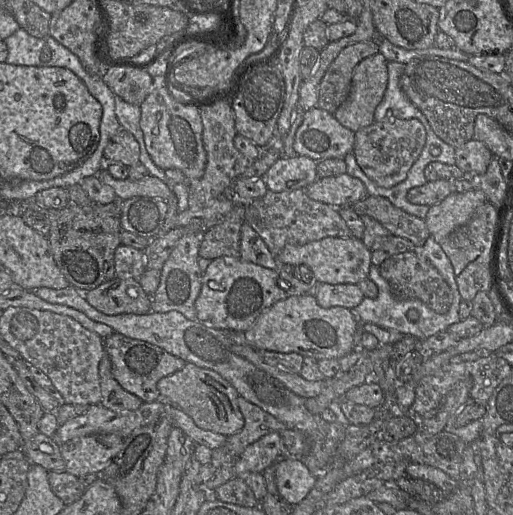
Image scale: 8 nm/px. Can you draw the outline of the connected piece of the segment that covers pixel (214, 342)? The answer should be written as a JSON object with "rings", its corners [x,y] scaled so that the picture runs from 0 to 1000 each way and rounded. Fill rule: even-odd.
{"rings":[[[138,551],[125,561],[80,557],[62,565],[96,588],[121,590],[158,604],[175,619],[211,631],[226,647],[285,662],[361,703],[423,722],[460,755],[468,771],[526,804],[559,831],[581,835],[598,847],[606,872],[587,897],[616,930],[632,924],[641,913],[653,878],[674,845],[674,829],[659,817],[641,821],[630,816],[624,806],[606,804],[596,794],[596,775],[569,763],[550,744],[501,715],[481,697],[456,687],[448,680],[448,670],[456,666],[450,666],[435,641],[402,633],[388,621],[368,621],[341,602],[322,608],[292,604],[279,612],[253,608],[207,612],[170,586],[164,571],[172,565]]]}

